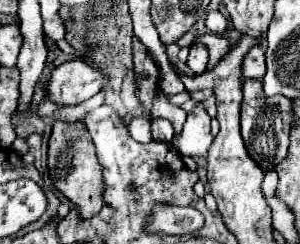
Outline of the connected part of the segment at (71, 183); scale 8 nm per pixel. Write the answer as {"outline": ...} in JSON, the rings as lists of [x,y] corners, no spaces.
{"outline":[[[56,121],[52,127],[50,147],[48,147],[48,169],[54,185],[58,191],[62,191],[76,207],[80,219],[88,219],[96,215],[102,207],[102,177],[100,177],[100,165],[96,161],[94,145],[84,129],[84,125],[66,125],[62,121]]]}

